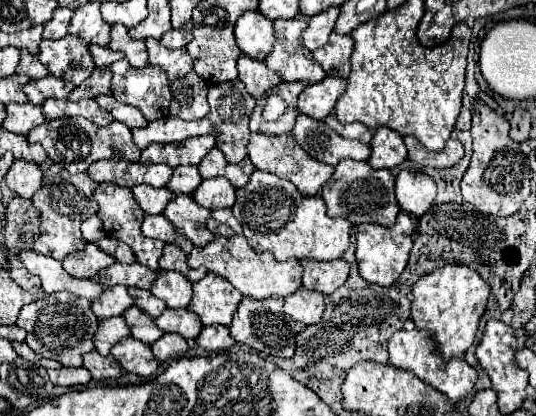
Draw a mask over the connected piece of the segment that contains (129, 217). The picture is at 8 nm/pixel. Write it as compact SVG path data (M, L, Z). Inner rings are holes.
M99 184L99 188L95 190L95 200L99 204L99 218L103 220L103 230L107 236L117 238L121 242L125 242L137 256L139 264L145 264L147 268L157 270L159 268L159 258L161 258L161 250L163 250L163 242L161 240L153 240L143 236L141 232L141 220L145 216L145 212L141 210L141 206L135 202L133 192L129 188L117 186L117 184Z

